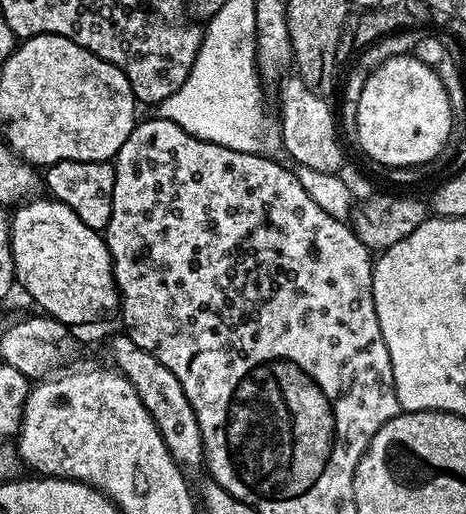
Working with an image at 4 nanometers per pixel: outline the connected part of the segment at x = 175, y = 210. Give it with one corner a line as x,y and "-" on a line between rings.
152,117
144,121
136,122
135,128
129,133
129,137
125,141
125,145
121,145
118,155
113,160
113,166
115,168
115,180
113,181
113,209
111,210
111,216
109,217
109,225
105,229
105,238
107,241
107,248
111,251
111,261
115,269
115,286
119,288
121,296
121,312
123,311
123,323
125,326
125,333
135,342
138,347
149,351
153,357
157,357
157,361
161,361
161,365
165,365
165,369
169,369
169,373
173,373
173,377
177,377
177,381
181,381
181,389
185,389
185,397
189,397
189,405
193,409
193,413
197,417
197,425
199,427
217,427
225,415
225,403
229,399
229,393
233,389
233,385
237,383
237,379
257,361
257,355
261,355
259,359
263,357
273,357
273,355
281,355
285,351
285,347
279,343
281,335
283,339
287,335
323,335
329,343
329,361
333,361
333,367
339,367
339,361
345,365
343,369
343,375
355,375
355,379
351,379
351,387
353,387
353,401
349,401
349,395
341,397
341,401
337,403
337,409
343,409
343,415
345,411
353,411
353,421
349,421
349,417
339,417
341,423
345,425
347,423
347,431
343,427
343,433
351,435
349,441
353,443
341,443
341,445
349,445
349,451
353,453
353,459
359,459
367,451
368,445
371,444
371,438
380,431
380,429
388,423
393,416
400,414
401,408
399,406
399,398
395,392
395,382
393,381
393,365
389,361
389,349
385,345
385,337
381,337
381,325
377,321
377,309
375,308
375,302
373,301
373,277
371,272
373,270
373,255
372,252
362,243
360,239
355,235
354,230
344,220
334,219
327,214
324,209
321,209
320,205
317,205
316,201
313,201
309,197
308,193
305,193
305,189
298,184
297,177
294,176
292,168
290,166
282,167
279,163
274,163
271,159
266,159
266,154
260,153
257,155
250,155
249,153
241,153
240,151
234,151
228,147
222,147
216,143
206,143
203,139
193,137
185,129
181,129
173,121
168,119
161,119
158,117

